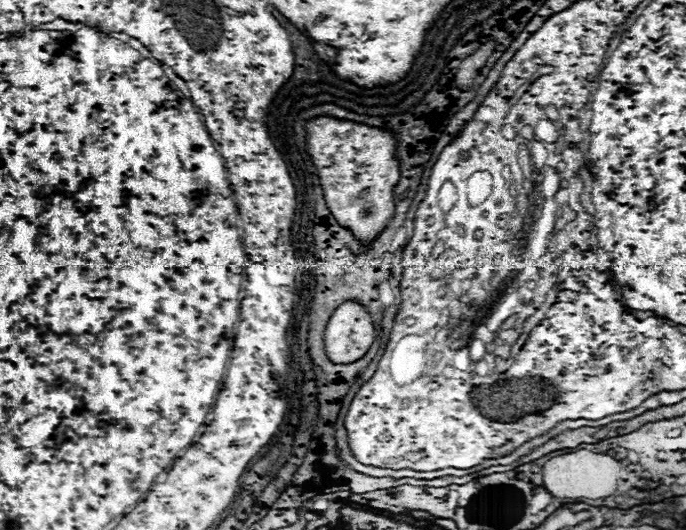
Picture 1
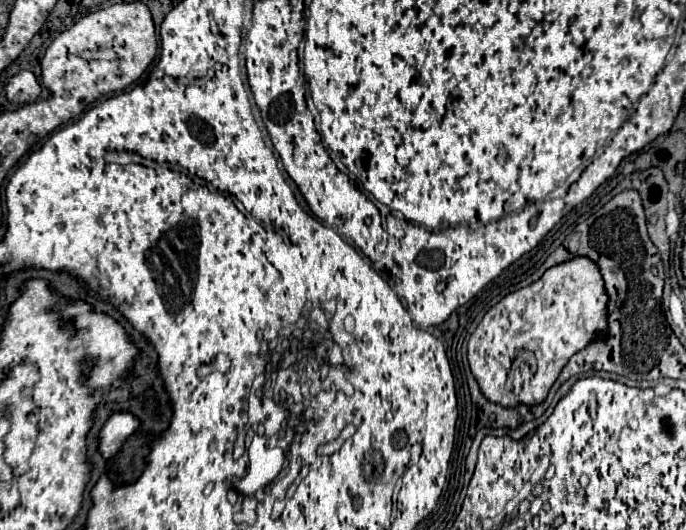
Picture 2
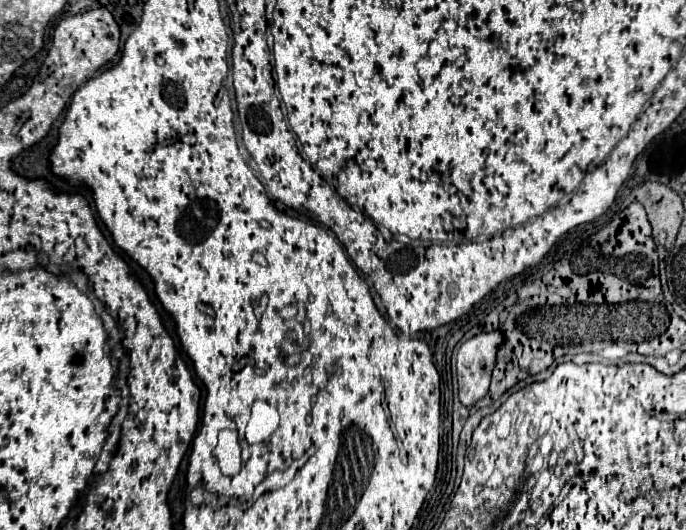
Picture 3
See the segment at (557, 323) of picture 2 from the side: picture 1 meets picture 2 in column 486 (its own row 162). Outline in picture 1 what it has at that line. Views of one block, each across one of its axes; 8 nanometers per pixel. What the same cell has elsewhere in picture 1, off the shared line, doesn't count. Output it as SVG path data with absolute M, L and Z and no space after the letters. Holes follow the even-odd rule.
M316 116L306 120L306 154L312 158L324 190L326 206L334 220L350 228L358 238L368 238L392 218L392 190L400 178L396 160L396 136L388 128L372 128L352 120Z

